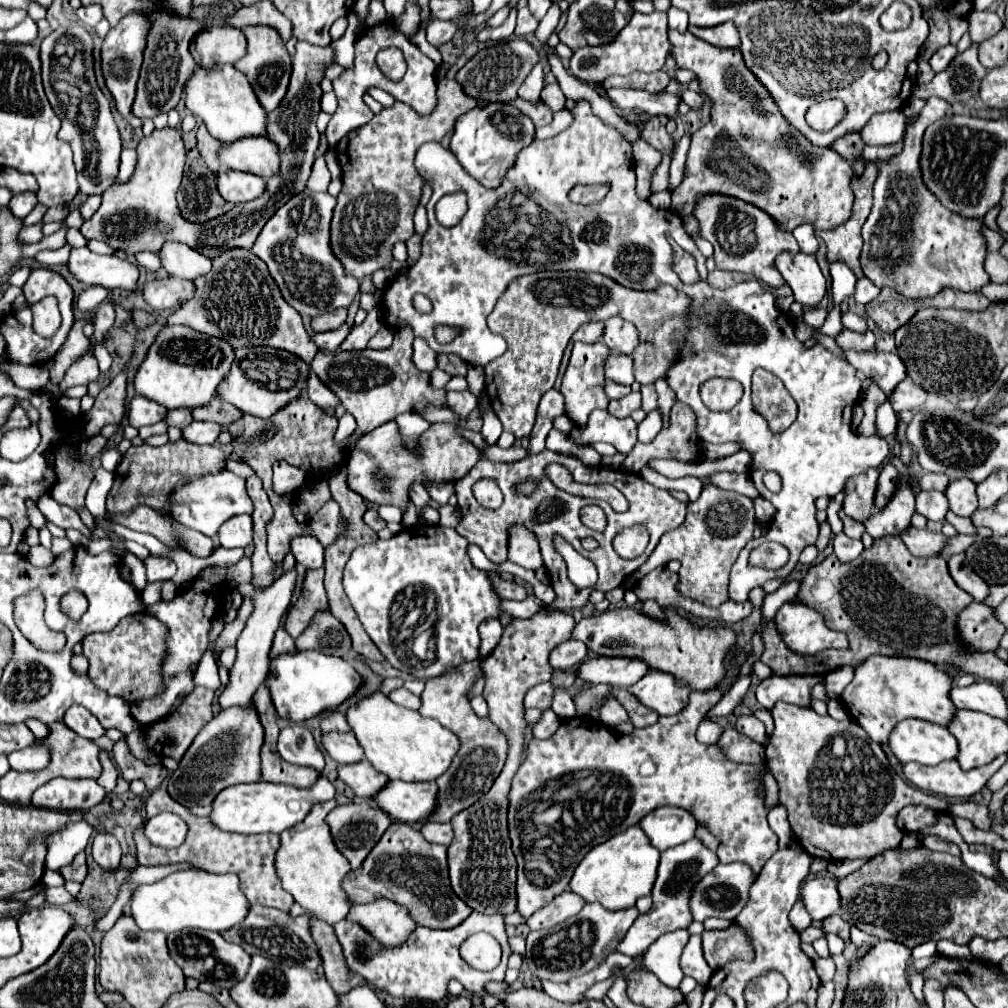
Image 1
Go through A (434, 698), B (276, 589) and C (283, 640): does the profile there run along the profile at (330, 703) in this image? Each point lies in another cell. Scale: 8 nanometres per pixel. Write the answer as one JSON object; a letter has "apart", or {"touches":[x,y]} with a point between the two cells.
{"A":"apart","B":{"touches":[268,671]},"C":{"touches":[282,654]}}

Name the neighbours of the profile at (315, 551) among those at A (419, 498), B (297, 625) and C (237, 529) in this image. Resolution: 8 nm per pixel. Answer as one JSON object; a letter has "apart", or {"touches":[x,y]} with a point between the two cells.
{"A":"apart","B":{"touches":[316,568]},"C":"apart"}

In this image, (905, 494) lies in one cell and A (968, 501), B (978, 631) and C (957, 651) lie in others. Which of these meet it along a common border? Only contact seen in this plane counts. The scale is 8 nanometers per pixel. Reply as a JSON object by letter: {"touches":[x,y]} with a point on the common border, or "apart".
{"A":"apart","B":"apart","C":{"touches":[886,536]}}

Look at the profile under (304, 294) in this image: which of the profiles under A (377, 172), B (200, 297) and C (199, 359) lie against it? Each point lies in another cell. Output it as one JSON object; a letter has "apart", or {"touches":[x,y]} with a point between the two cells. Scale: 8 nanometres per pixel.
{"A":{"touches":[332,248]},"B":{"touches":[274,281]},"C":"apart"}

